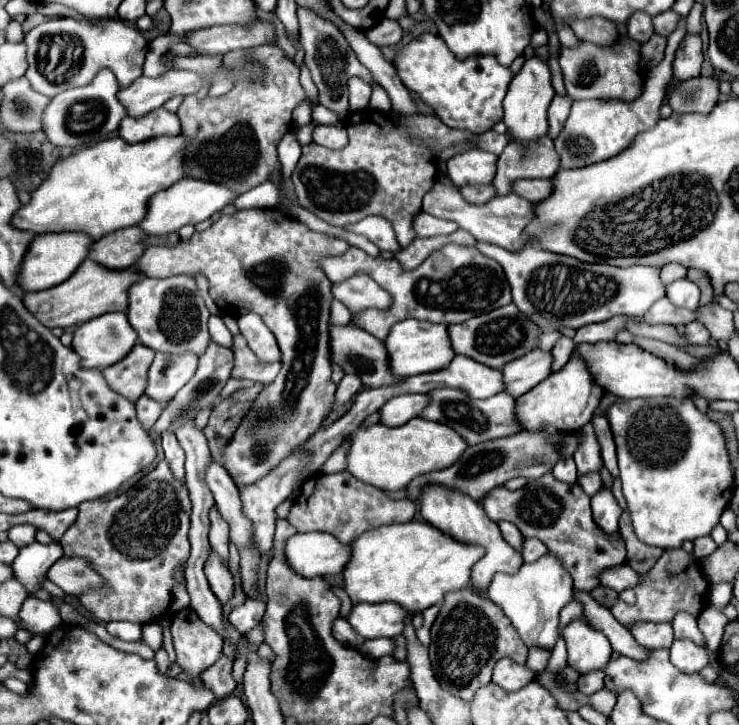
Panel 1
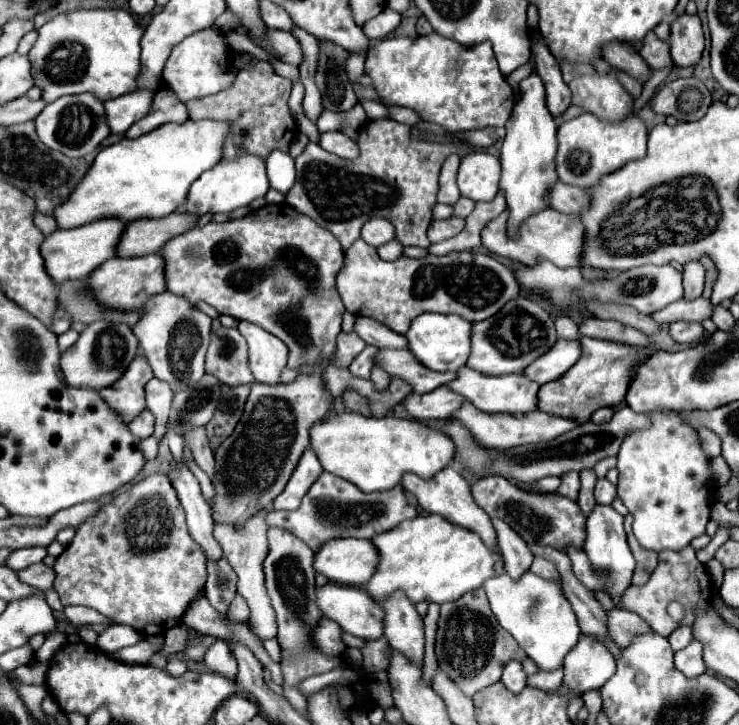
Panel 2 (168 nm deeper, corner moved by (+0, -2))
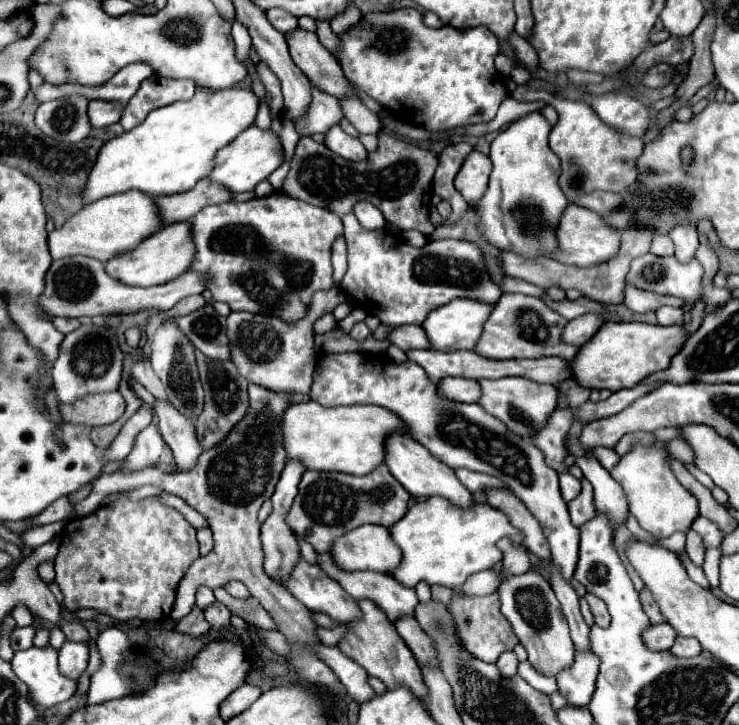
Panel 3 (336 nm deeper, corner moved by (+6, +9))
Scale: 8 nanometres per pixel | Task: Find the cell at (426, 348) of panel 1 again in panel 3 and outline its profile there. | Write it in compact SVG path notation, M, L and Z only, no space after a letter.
M451 300L445 306L433 308L427 314L425 322L421 324L429 338L429 350L439 350L439 352L473 350L473 344L477 342L477 336L481 336L481 328L483 328L489 312L491 312L491 306L481 304L477 300Z

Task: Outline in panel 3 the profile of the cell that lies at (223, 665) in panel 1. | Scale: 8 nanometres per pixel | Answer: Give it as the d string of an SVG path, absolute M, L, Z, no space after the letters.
M215 602L209 608L205 608L205 620L211 624L213 632L227 630L229 628L229 618L231 618L229 610L223 604L219 604L219 602Z

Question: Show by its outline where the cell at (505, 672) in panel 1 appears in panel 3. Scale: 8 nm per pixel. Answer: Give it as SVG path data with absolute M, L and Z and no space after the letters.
M503 652L497 660L497 668L501 672L501 676L507 676L507 678L513 678L517 674L517 658L515 658L515 652Z

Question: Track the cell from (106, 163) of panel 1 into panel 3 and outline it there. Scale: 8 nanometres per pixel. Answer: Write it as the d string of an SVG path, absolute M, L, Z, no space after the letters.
M217 90L213 94L197 92L187 102L149 112L149 116L129 132L111 138L99 150L99 156L81 194L83 204L103 196L127 190L139 190L149 196L167 196L191 190L213 168L213 156L255 122L257 96L251 90Z

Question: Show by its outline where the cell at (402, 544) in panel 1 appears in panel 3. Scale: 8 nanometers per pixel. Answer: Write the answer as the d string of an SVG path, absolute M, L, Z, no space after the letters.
M431 496L413 504L389 532L403 552L403 558L391 576L409 588L415 588L419 582L427 582L429 586L441 584L453 590L461 588L467 576L487 570L503 558L497 548L501 538L511 538L515 544L521 544L521 536L513 532L509 520L489 504L473 504L469 510L463 510L441 496Z

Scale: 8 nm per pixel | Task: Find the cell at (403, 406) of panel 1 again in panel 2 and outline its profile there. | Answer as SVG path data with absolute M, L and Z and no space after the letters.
M439 387L425 395L411 393L403 399L403 405L407 413L417 419L449 419L465 401L463 395L453 393L449 387Z

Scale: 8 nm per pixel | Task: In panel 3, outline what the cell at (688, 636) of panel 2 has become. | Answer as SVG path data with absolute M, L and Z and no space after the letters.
M657 624L657 626L649 626L643 634L645 638L645 644L651 648L651 650L669 650L677 638L677 632L673 626L669 624Z

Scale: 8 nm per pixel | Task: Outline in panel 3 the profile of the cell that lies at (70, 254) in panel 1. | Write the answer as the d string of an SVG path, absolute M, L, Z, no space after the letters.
M141 192L113 194L85 206L83 210L67 218L61 228L49 232L49 252L53 258L87 256L99 262L107 262L113 256L135 248L145 236L151 236L157 230L159 218L153 204L153 196L141 196Z

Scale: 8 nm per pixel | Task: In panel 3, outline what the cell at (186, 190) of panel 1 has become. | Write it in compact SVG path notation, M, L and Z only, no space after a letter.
M249 126L231 144L221 148L215 156L215 166L209 172L209 180L223 184L229 192L253 192L253 188L263 182L273 170L281 166L281 140L271 130L259 130Z

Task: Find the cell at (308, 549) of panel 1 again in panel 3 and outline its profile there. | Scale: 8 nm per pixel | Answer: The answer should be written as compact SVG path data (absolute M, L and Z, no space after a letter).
M365 524L343 536L339 536L331 550L333 562L347 572L355 570L373 570L389 574L389 568L397 566L401 552L393 544L389 530L385 526Z

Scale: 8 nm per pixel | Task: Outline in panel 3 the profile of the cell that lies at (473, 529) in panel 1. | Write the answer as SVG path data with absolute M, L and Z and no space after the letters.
M393 434L387 440L387 456L385 464L391 470L391 474L403 484L403 488L415 496L415 498L429 498L429 496L441 496L447 498L451 504L459 508L473 506L473 494L457 480L455 470L437 460L425 446L421 446L417 440L409 438L409 434Z

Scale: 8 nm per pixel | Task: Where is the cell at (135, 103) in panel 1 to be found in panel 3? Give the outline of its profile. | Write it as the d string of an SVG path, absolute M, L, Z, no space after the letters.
M91 100L89 102L89 122L93 128L105 128L119 122L123 112L123 104L107 102L107 100Z

